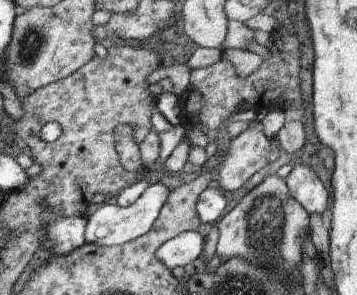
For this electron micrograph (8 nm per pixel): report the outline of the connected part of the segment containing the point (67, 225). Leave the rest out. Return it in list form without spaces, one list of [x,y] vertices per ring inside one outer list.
[[[45,208],[43,219],[47,222],[44,238],[54,240],[50,250],[53,255],[68,254],[85,243],[86,216],[56,217]]]

